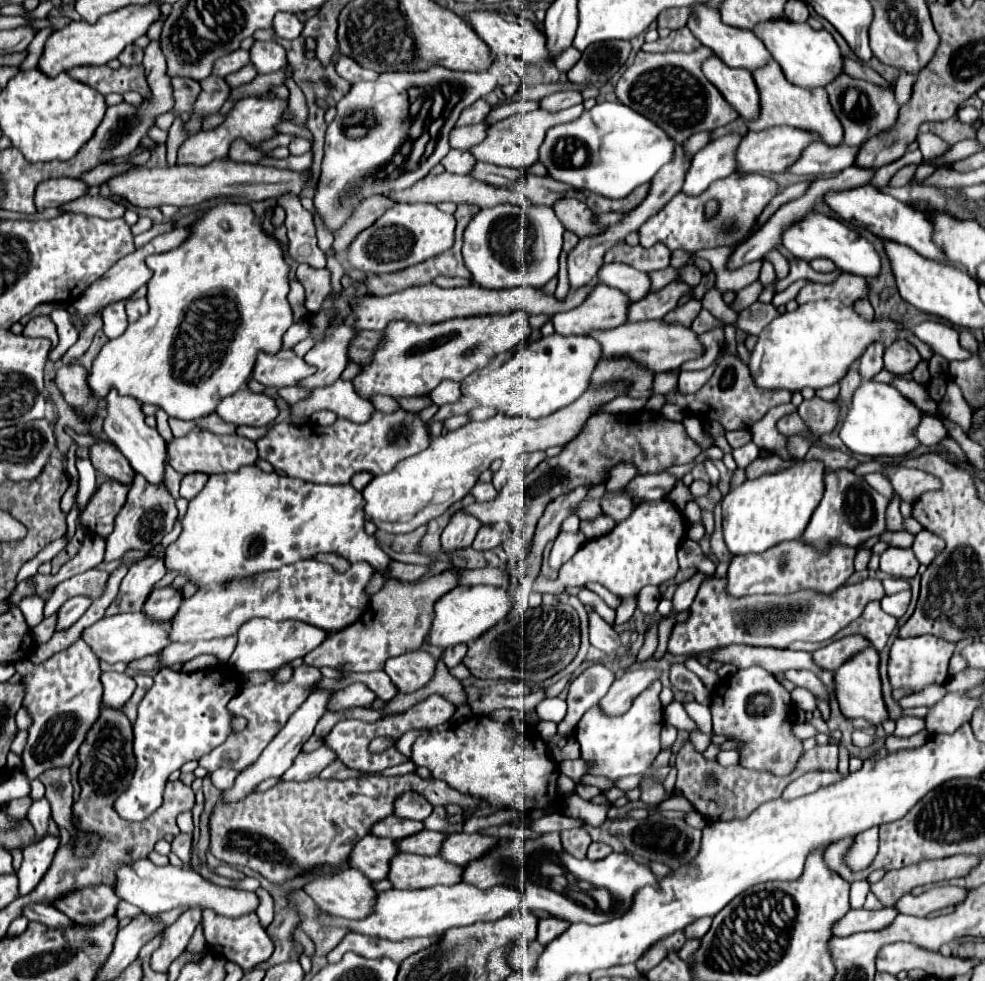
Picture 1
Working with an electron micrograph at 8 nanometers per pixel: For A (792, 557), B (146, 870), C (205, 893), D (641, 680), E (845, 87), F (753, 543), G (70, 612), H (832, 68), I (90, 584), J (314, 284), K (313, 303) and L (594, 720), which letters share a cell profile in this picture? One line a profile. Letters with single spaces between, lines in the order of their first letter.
A
B C
D
E
F
G
H
I
J K
L

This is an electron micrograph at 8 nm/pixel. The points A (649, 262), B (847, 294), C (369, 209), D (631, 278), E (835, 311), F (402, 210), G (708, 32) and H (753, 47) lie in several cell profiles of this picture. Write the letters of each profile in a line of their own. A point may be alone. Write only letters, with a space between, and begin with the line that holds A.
A
B
C
D
E
F
G H

